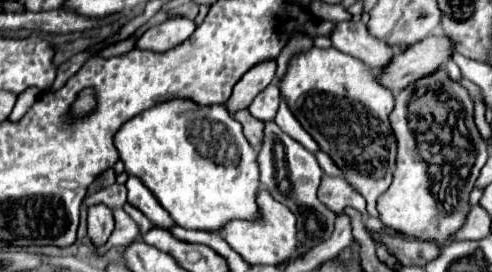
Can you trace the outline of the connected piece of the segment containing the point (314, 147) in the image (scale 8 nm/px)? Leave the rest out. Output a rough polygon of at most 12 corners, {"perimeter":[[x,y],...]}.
{"perimeter":[[282,98],[274,121],[308,152],[320,150],[318,142],[298,124]]}

